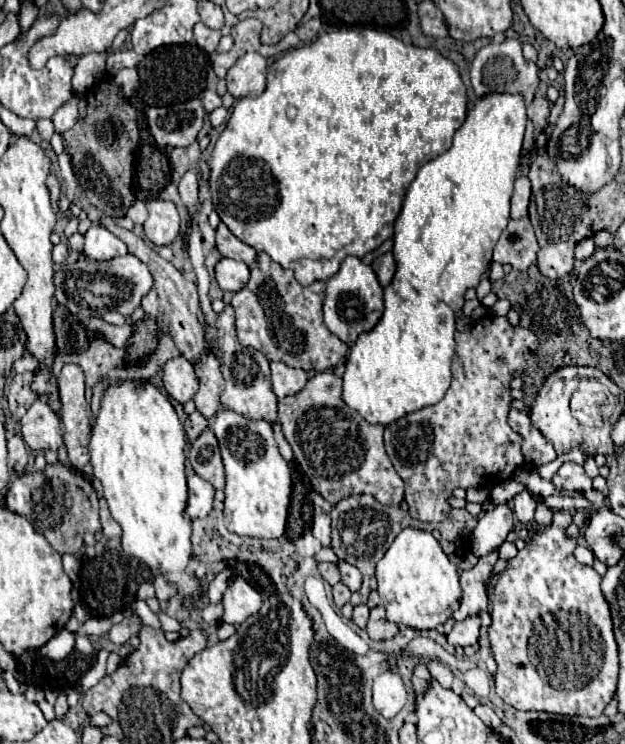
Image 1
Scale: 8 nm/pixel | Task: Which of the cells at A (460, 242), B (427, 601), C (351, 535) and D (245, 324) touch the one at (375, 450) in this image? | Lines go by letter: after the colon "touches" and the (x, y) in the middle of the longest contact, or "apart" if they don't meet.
A: touches (354, 409)
B: apart
C: touches (369, 495)
D: touches (321, 371)

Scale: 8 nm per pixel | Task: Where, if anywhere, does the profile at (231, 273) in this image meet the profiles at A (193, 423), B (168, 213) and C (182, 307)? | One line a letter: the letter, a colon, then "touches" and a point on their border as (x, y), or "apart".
A: apart
B: apart
C: apart

